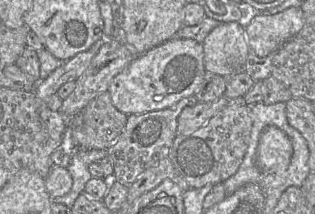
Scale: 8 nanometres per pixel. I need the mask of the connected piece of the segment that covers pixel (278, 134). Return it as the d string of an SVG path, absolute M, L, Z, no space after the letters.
M275 126L266 127L260 136L256 162L268 174L282 174L288 168L293 148L285 132Z

